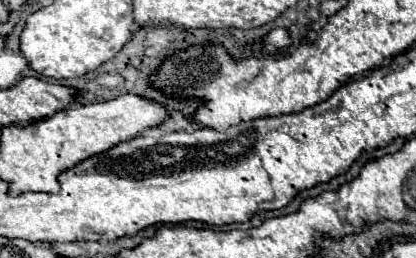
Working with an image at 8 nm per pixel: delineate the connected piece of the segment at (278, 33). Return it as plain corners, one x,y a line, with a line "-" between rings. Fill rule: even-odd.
281,27
281,29
273,29
269,35
267,35
267,39
265,39
265,49
263,49
263,53
277,53
277,51
281,51
283,47
289,47
289,43
291,43
291,39
289,39
289,35
287,35
287,31

